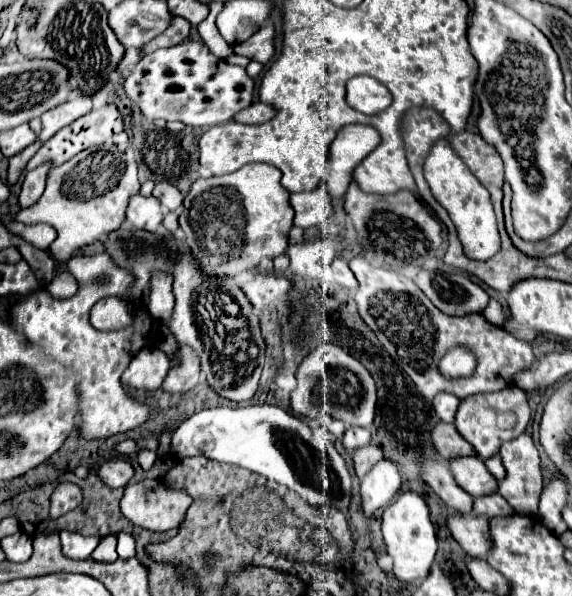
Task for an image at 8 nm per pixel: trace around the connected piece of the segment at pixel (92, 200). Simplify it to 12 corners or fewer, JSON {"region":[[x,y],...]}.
{"region":[[115,144],[51,168],[17,214],[49,224],[55,262],[125,220],[137,162]]}

